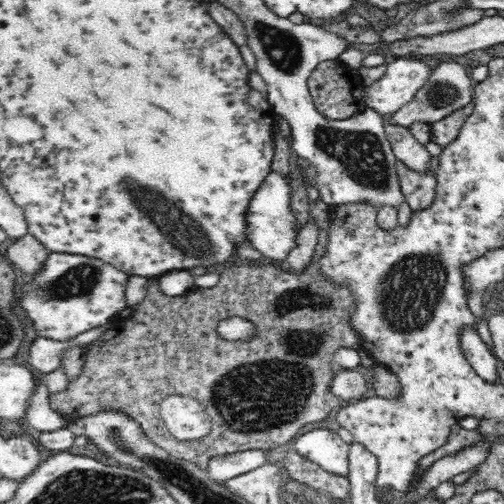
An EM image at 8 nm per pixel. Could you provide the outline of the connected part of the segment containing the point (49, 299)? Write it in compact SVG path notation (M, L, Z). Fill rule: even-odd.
M51 252L42 274L24 284L20 308L26 320L34 322L42 336L66 341L82 332L115 321L126 303L126 285L130 275L98 258L79 254Z

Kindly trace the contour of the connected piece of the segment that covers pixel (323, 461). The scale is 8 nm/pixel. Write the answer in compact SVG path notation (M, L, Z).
M314 429L301 435L297 451L326 472L346 477L349 473L349 444L336 431Z

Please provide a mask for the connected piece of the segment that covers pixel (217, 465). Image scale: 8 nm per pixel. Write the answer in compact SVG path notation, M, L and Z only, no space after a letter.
M258 448L227 455L218 455L209 460L206 473L208 473L210 479L224 484L227 480L254 470L268 462L268 453L269 451L265 448Z

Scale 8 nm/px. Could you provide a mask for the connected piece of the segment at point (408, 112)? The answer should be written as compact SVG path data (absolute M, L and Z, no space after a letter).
M444 60L436 68L430 70L428 80L418 88L414 98L410 102L406 102L400 110L392 112L386 122L408 127L410 122L433 123L442 120L455 110L464 108L473 102L473 84L474 80L471 76L468 76L464 66L455 63L453 60Z

